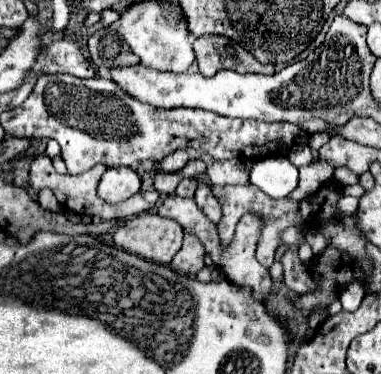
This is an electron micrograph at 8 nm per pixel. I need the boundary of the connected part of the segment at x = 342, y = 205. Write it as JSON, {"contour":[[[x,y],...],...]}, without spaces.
{"contour":[[[344,195],[344,197],[338,201],[338,209],[340,209],[342,213],[346,213],[346,215],[354,215],[356,209],[358,209],[358,199]]]}

